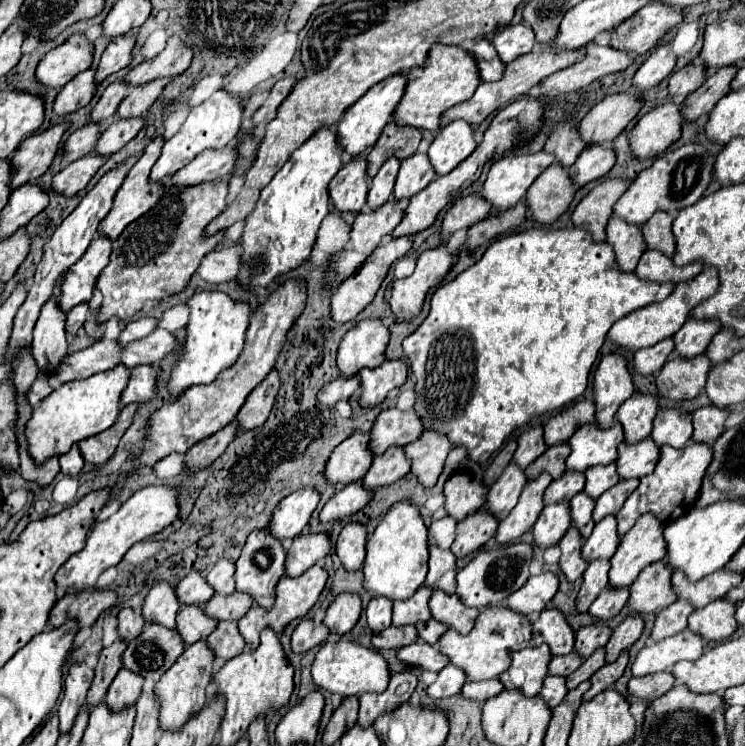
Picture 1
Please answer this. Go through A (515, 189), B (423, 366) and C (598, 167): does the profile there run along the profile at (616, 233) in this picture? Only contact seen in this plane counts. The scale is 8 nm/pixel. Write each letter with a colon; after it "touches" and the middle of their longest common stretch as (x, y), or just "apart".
A: apart
B: touches (615, 258)
C: apart

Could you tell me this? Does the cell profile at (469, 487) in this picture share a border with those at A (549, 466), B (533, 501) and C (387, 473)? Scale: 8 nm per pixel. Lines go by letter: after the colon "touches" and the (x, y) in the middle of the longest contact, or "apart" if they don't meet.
A: apart
B: apart
C: apart

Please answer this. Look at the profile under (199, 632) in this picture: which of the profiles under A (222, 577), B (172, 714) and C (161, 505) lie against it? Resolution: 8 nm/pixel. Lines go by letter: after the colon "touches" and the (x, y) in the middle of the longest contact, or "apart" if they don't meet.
A: apart
B: touches (196, 640)
C: apart

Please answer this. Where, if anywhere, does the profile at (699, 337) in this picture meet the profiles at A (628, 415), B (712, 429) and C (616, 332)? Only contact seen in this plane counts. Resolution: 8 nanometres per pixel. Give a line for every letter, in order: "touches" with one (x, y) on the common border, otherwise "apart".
A: apart
B: apart
C: touches (681, 327)

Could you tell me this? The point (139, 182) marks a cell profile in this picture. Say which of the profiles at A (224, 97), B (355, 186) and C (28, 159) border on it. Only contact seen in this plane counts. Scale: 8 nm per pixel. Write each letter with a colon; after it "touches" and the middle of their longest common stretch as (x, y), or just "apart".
A: touches (153, 165)
B: apart
C: apart

